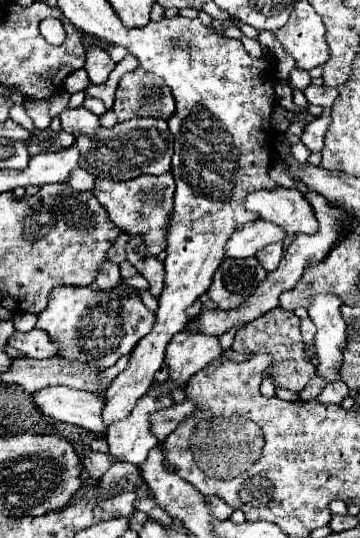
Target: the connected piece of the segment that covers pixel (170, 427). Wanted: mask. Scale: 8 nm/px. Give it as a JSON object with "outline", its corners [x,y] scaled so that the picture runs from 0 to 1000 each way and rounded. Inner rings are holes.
{"outline":[[[511,742],[506,749],[489,749],[483,757],[467,757],[461,764],[439,764],[439,771],[428,771],[422,779],[428,794],[417,801],[428,801],[428,809],[450,820],[472,805],[483,805],[511,779],[539,771],[539,764],[544,764],[544,749],[533,749],[528,742]]]}

